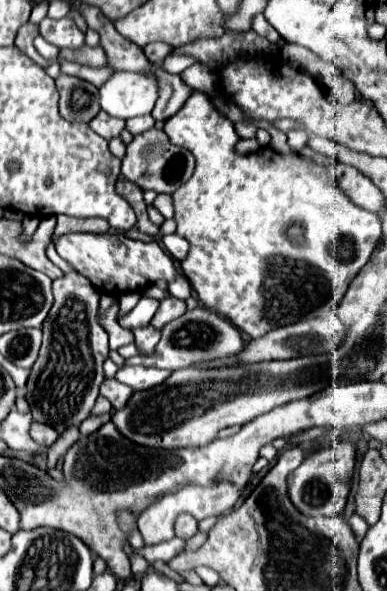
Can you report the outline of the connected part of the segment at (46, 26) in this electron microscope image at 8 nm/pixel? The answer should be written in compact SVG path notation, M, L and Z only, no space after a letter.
M62 17L62 19L42 19L40 21L40 35L56 45L56 47L82 47L84 45L84 33L76 27L76 23L70 17Z

